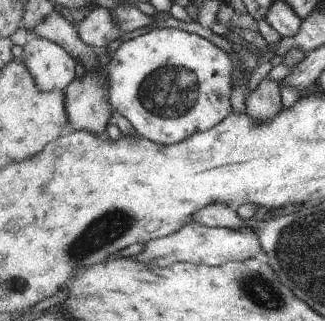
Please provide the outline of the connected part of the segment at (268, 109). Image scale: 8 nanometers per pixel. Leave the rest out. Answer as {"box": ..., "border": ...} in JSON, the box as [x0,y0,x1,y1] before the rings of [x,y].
{"box":[245,76,283,122],"border":[[[266,76],[255,89],[248,94],[245,100],[245,112],[253,122],[265,122],[277,116],[283,103],[281,102],[281,80],[270,80]]]}

